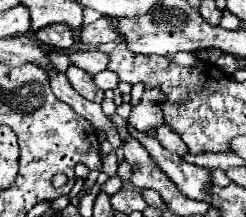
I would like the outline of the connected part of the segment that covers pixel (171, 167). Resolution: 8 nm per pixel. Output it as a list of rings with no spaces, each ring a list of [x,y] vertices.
[[[128,123],[128,131],[146,147],[146,151],[150,153],[150,159],[154,159],[154,163],[158,163],[158,167],[176,183],[176,187],[186,197],[198,199],[198,201],[210,201],[210,195],[208,195],[210,171],[208,169],[186,163],[180,155],[164,149],[156,137],[150,137],[142,131],[134,131],[134,127],[130,127],[130,123]]]

